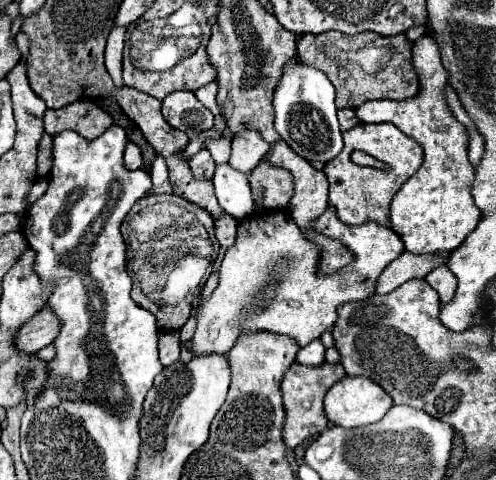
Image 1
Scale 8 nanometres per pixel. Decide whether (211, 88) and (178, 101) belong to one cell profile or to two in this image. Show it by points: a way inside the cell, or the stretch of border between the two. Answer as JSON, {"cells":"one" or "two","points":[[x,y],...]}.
{"cells":"two","points":[[194,91],[195,96],[199,99],[199,102],[202,102],[215,115],[215,118]]}

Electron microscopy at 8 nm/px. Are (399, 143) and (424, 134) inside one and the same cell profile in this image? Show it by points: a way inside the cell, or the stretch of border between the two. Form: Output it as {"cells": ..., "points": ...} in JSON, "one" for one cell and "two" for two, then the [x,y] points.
{"cells":"two","points":[[360,122],[390,122],[423,147],[423,163],[420,165],[419,170],[401,186],[401,189],[391,200],[388,215],[390,222]]}

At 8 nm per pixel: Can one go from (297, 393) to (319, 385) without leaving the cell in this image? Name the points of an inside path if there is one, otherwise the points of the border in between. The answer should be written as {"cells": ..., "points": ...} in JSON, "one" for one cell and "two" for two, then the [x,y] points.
{"cells":"one","points":[[308,392]]}

